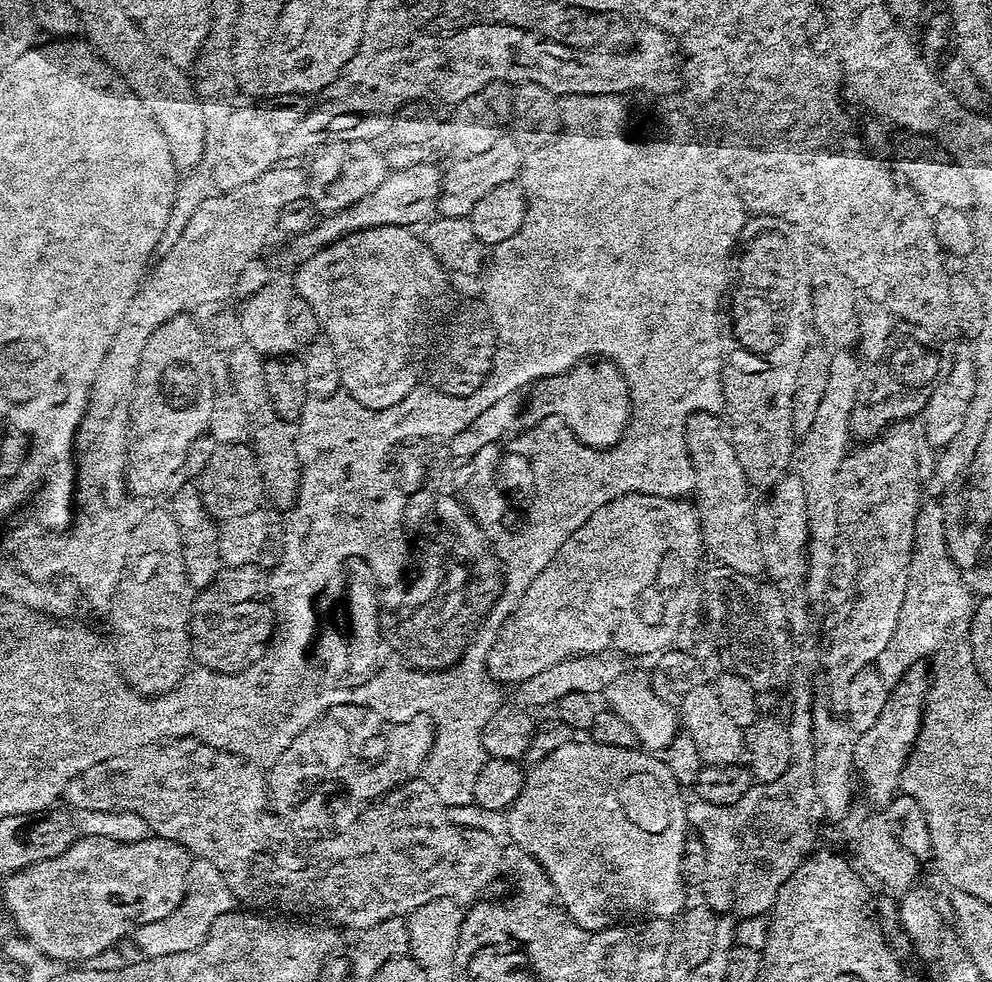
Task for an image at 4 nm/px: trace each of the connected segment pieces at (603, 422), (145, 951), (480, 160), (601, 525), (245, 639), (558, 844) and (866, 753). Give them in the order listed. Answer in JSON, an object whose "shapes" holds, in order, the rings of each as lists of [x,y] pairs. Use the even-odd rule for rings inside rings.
{"shapes":[[[[607,354],[586,355],[577,358],[576,365],[568,366],[558,373],[560,394],[562,394],[562,418],[567,424],[575,425],[576,416],[592,416],[593,448],[609,448],[616,452],[632,428],[632,416],[636,416],[636,400],[632,400],[632,388],[624,373],[622,362]],[[612,384],[620,384],[620,392],[612,392]]],[[[197,859],[188,875],[188,893],[184,900],[172,912],[171,916],[158,918],[158,922],[146,922],[137,928],[134,941],[140,947],[140,956],[151,958],[166,954],[182,954],[202,946],[202,942],[210,934],[212,923],[222,914],[233,911],[234,897],[230,886],[222,878],[218,866],[208,860]]],[[[502,134],[494,142],[494,146],[490,146],[490,150],[482,154],[461,155],[459,159],[448,169],[445,167],[442,172],[442,190],[436,210],[440,216],[446,218],[471,217],[474,206],[478,206],[479,200],[486,198],[490,190],[495,190],[497,186],[503,184],[513,183],[521,175],[526,152],[519,140],[511,135]]],[[[633,490],[625,496],[614,496],[610,502],[598,506],[598,510],[588,513],[586,522],[558,546],[558,554],[550,558],[546,570],[530,582],[524,597],[518,602],[518,606],[508,616],[508,621],[495,633],[492,648],[486,654],[488,657],[488,674],[493,680],[501,685],[518,686],[534,674],[542,674],[542,670],[550,670],[552,666],[558,666],[563,660],[572,660],[575,656],[595,656],[597,654],[623,654],[628,656],[651,656],[671,649],[677,642],[676,635],[680,632],[680,627],[684,624],[684,615],[688,612],[688,599],[692,596],[692,579],[696,576],[696,567],[700,564],[700,552],[705,551],[704,538],[700,535],[700,519],[696,513],[696,505],[688,498],[662,498],[661,496],[651,496]]],[[[259,563],[225,567],[211,586],[195,593],[192,601],[192,642],[194,656],[214,672],[243,672],[262,658],[274,631],[274,604],[270,599],[270,576]]],[[[569,742],[563,744],[556,752],[551,752],[547,760],[544,760],[531,769],[530,774],[525,775],[522,794],[513,802],[506,815],[508,818],[508,835],[515,847],[526,850],[540,865],[542,870],[550,878],[550,882],[556,887],[556,899],[560,901],[563,909],[574,922],[578,922],[581,928],[589,928],[591,932],[600,932],[604,928],[613,927],[619,916],[624,918],[655,918],[666,920],[676,918],[685,911],[684,891],[686,885],[680,873],[680,859],[682,858],[682,846],[686,835],[686,800],[680,797],[681,785],[670,774],[667,764],[659,755],[649,754],[636,748],[615,748],[595,742],[588,744],[576,744]]],[[[923,663],[913,664],[896,684],[891,685],[888,701],[874,726],[856,736],[854,762],[856,776],[864,783],[864,792],[873,809],[884,810],[900,792],[902,770],[916,745],[924,717],[924,703],[928,701],[930,672]]]]}

